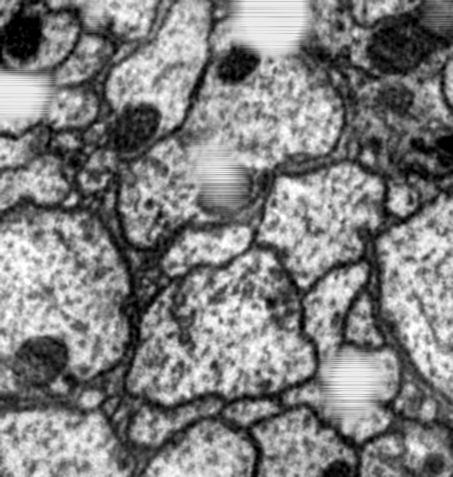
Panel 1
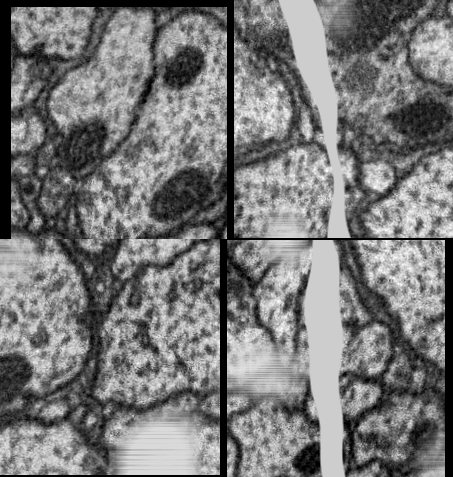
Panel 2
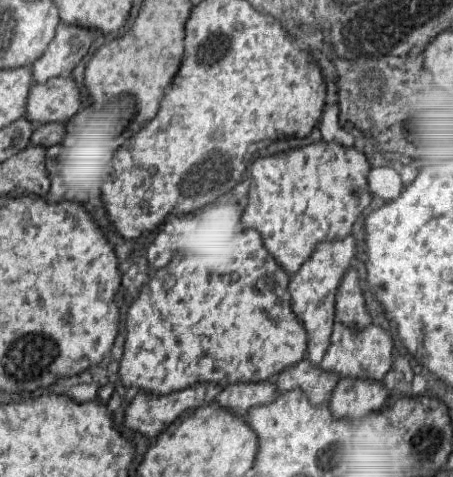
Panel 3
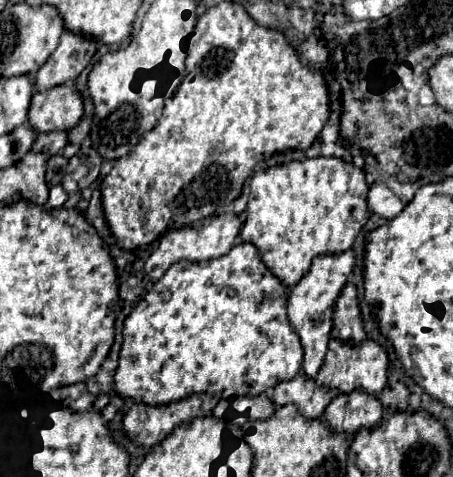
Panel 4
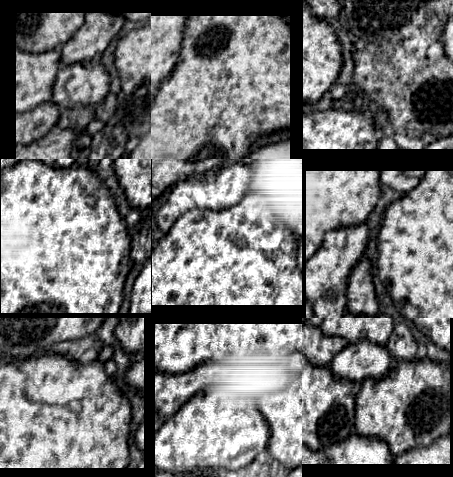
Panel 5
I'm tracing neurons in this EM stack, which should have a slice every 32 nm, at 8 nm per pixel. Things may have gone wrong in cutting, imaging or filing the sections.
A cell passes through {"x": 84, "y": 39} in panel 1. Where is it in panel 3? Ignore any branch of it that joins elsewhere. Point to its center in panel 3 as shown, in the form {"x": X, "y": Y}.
{"x": 63, "y": 55}

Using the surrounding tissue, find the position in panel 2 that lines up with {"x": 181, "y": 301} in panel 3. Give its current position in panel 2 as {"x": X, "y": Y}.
{"x": 151, "y": 311}

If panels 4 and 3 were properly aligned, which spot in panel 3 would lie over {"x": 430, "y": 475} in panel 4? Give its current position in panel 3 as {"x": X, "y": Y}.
{"x": 439, "y": 455}

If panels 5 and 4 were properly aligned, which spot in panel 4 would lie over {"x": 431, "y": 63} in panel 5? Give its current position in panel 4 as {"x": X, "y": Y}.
{"x": 423, "y": 108}

